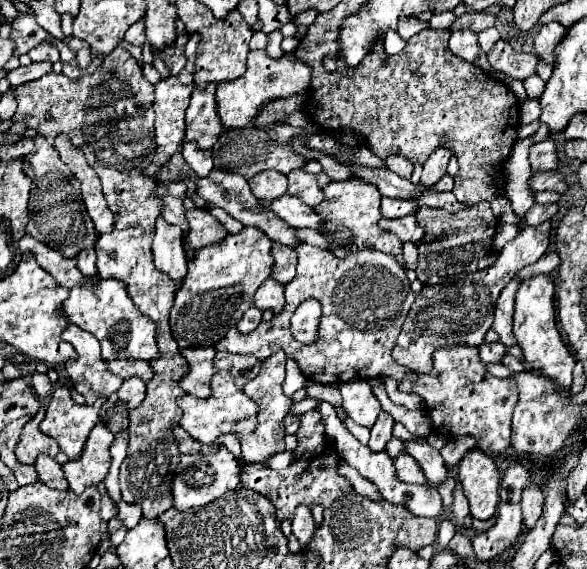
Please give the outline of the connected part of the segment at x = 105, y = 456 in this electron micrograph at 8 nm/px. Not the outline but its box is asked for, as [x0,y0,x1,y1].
[61,424,115,494]

